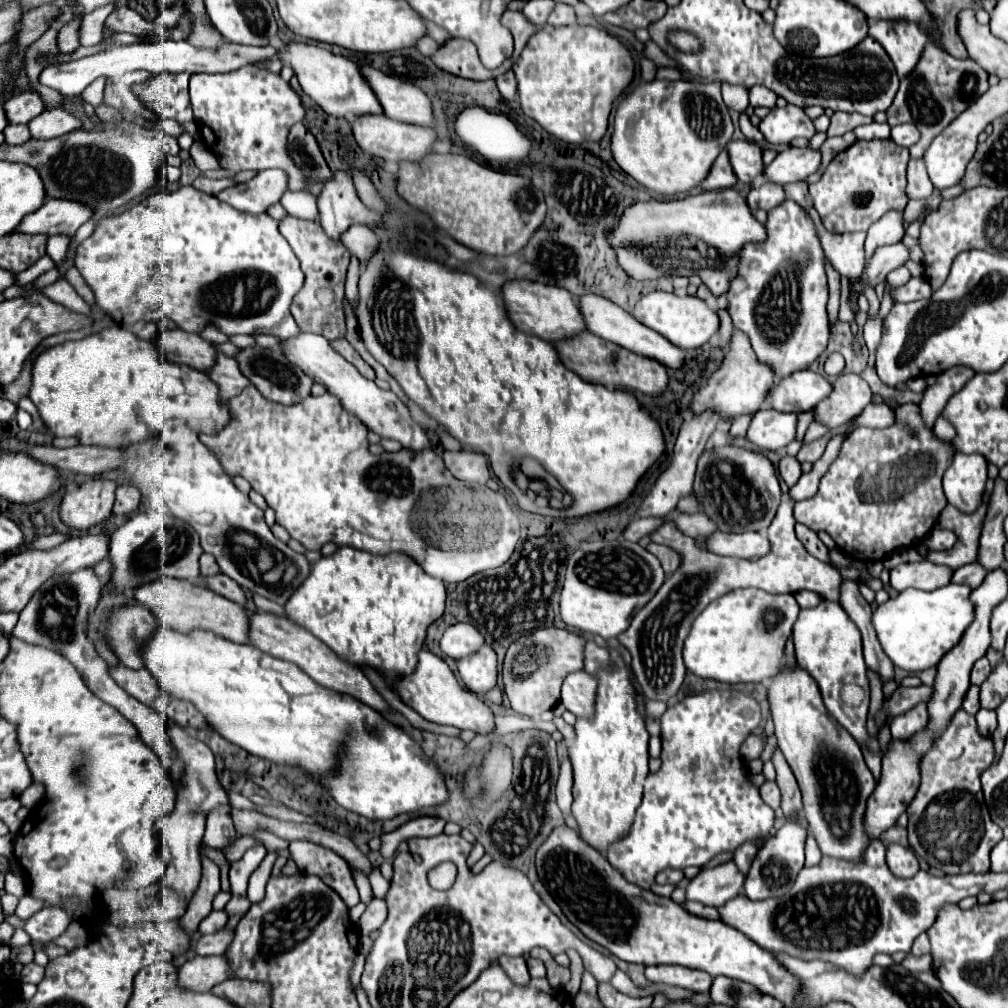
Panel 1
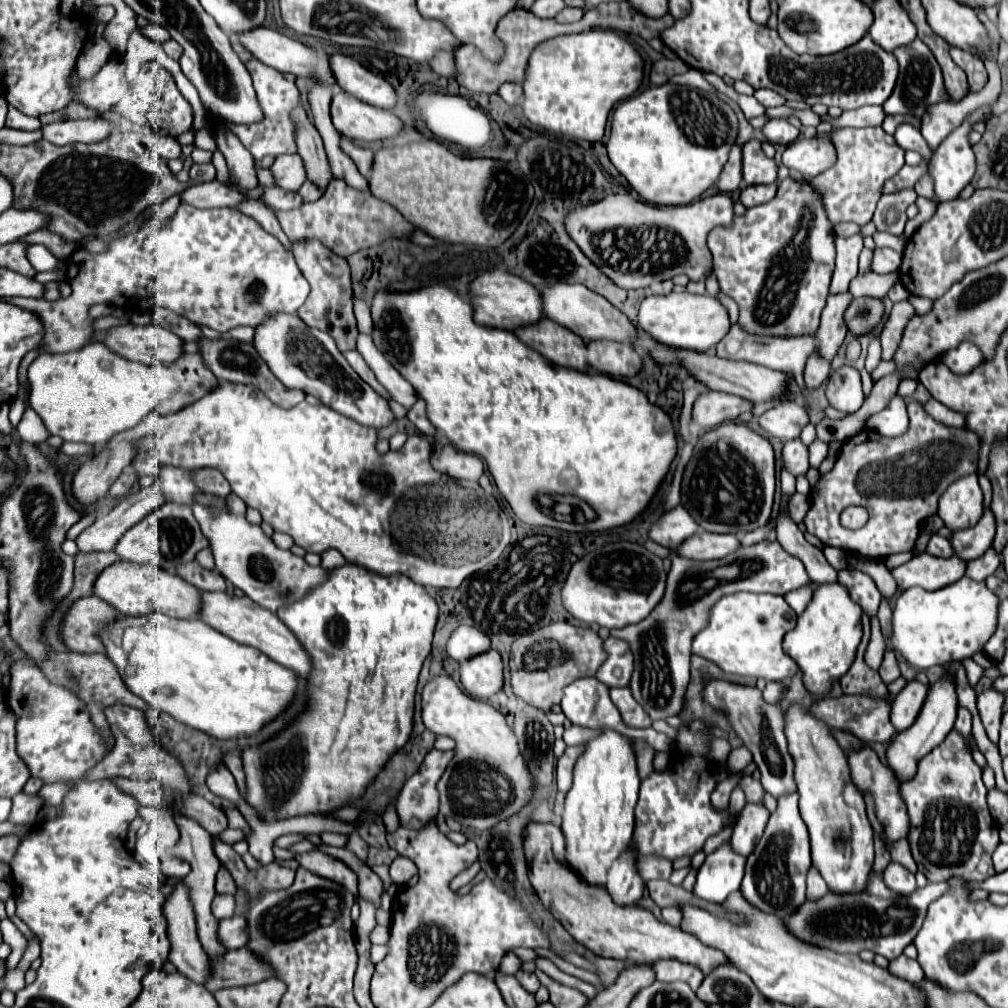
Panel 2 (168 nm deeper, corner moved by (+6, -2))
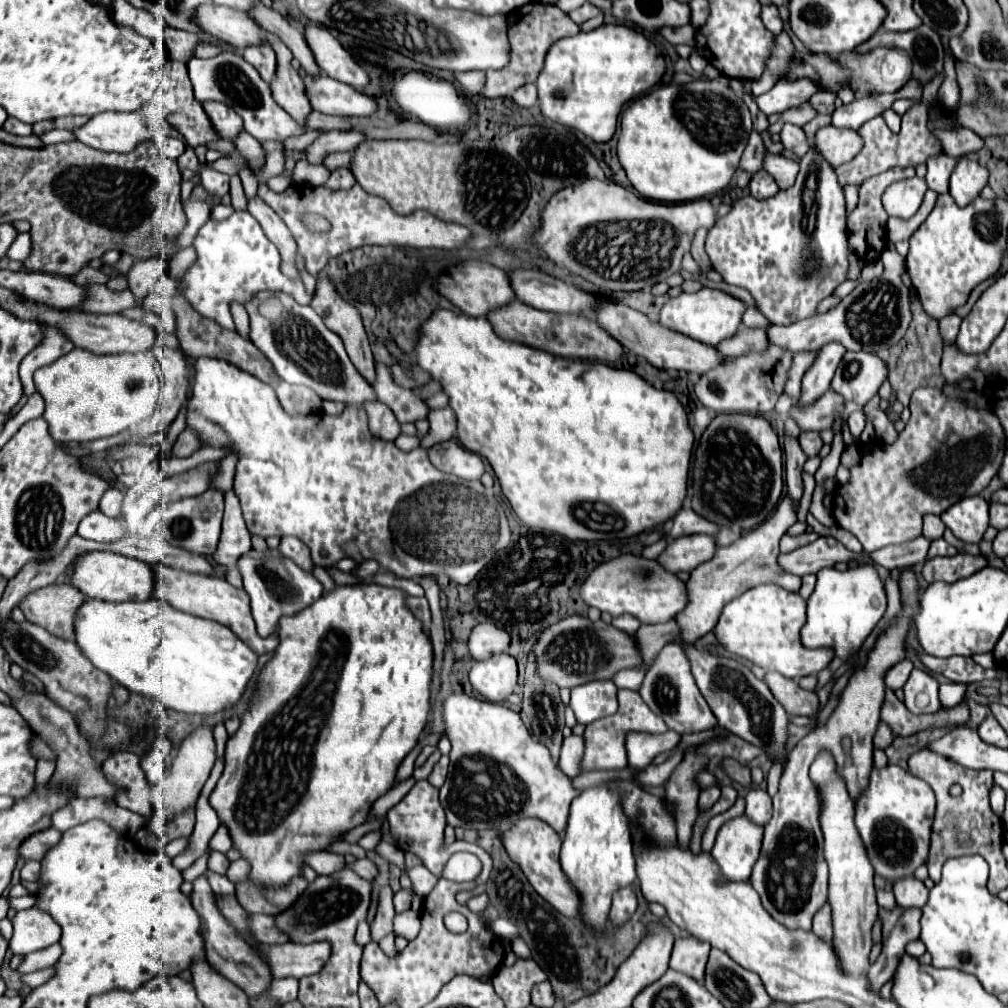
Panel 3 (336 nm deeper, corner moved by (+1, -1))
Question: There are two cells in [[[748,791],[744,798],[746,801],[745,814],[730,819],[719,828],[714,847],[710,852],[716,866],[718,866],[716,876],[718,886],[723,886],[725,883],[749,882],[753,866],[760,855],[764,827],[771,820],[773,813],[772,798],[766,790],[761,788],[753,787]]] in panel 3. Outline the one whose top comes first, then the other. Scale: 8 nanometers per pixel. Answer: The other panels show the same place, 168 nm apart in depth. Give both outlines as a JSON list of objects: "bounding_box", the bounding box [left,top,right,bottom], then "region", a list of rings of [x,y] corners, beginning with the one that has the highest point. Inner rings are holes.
[{"bounding_box":[744,787,773,827],"region":[[[753,787],[748,791],[744,798],[746,801],[744,816],[759,827],[766,827],[773,813],[772,798],[761,788]]]},{"bounding_box":[710,815,764,886],"region":[[[744,815],[730,819],[719,828],[714,847],[710,852],[716,866],[718,866],[718,874],[716,876],[716,884],[718,886],[723,886],[725,883],[749,882],[753,866],[760,855],[763,835],[764,827],[751,823]]]}]

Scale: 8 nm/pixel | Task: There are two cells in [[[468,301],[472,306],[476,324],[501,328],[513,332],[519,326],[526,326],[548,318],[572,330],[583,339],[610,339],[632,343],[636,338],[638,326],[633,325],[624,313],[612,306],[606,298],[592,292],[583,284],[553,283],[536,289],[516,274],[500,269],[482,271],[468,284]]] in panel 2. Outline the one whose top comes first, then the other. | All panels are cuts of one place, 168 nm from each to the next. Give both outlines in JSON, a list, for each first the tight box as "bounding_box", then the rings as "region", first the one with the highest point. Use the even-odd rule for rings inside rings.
[{"bounding_box":[467,269,545,332],"region":[[[500,269],[482,271],[470,281],[467,292],[476,324],[513,332],[519,326],[534,324],[545,317],[539,289],[511,272]]]},{"bounding_box":[539,283,638,344],"region":[[[553,283],[539,289],[539,293],[545,318],[565,326],[586,341],[610,339],[631,344],[632,339],[637,336],[638,326],[633,325],[632,321],[606,298],[592,292],[583,284]]]}]

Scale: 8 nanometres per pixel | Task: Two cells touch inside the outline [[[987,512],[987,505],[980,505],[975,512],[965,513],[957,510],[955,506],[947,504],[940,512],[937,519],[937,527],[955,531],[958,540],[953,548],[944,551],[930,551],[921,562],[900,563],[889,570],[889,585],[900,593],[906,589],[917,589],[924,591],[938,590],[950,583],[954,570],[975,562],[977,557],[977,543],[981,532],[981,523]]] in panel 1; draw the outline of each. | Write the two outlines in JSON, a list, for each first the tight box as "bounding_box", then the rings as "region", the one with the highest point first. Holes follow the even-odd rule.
[{"bounding_box":[925,504,987,571],"region":[[[947,504],[938,515],[937,527],[955,531],[958,540],[953,548],[928,552],[925,560],[931,564],[951,568],[952,571],[975,562],[981,523],[986,512],[987,505],[980,505],[975,512],[965,513]]]},{"bounding_box":[889,559,953,593],"region":[[[925,559],[921,562],[919,561],[906,564],[900,563],[899,565],[893,567],[892,570],[889,570],[889,585],[898,593],[906,589],[917,589],[924,591],[938,590],[939,588],[942,588],[942,586],[946,586],[950,583],[952,574],[953,571],[951,568],[928,563]]]}]

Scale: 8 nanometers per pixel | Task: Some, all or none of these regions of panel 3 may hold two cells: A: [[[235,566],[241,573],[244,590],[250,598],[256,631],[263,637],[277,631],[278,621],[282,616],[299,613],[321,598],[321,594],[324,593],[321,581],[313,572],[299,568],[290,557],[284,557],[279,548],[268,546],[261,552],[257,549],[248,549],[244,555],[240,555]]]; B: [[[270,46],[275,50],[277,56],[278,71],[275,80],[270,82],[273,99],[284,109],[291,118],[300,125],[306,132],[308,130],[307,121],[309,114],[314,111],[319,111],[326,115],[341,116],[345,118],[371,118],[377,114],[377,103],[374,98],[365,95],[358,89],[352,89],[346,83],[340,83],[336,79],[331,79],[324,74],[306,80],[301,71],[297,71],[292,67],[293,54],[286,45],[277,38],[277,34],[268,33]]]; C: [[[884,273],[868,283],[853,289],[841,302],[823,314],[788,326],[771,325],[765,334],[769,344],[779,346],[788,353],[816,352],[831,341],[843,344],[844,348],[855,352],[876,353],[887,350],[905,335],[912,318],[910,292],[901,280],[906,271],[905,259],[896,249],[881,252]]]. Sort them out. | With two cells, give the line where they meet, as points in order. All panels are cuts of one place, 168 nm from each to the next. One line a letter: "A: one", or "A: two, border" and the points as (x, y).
A: one
B: two, border (306, 80), (306, 96), (314, 109)
C: one

